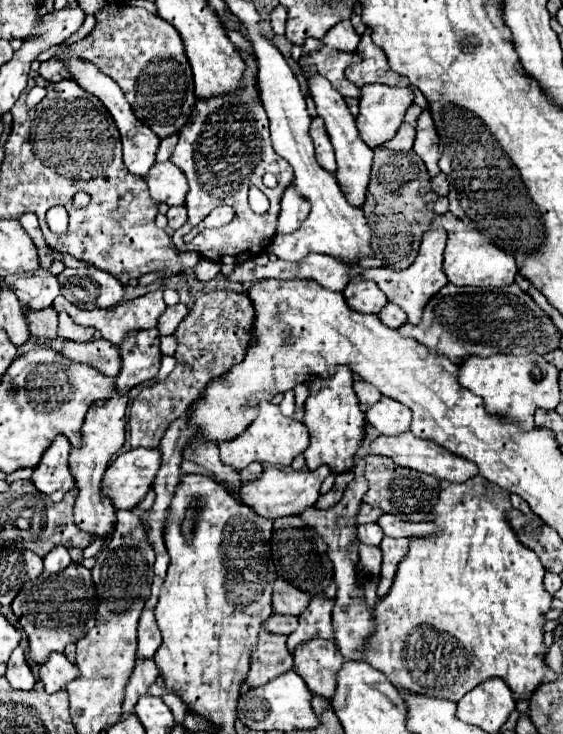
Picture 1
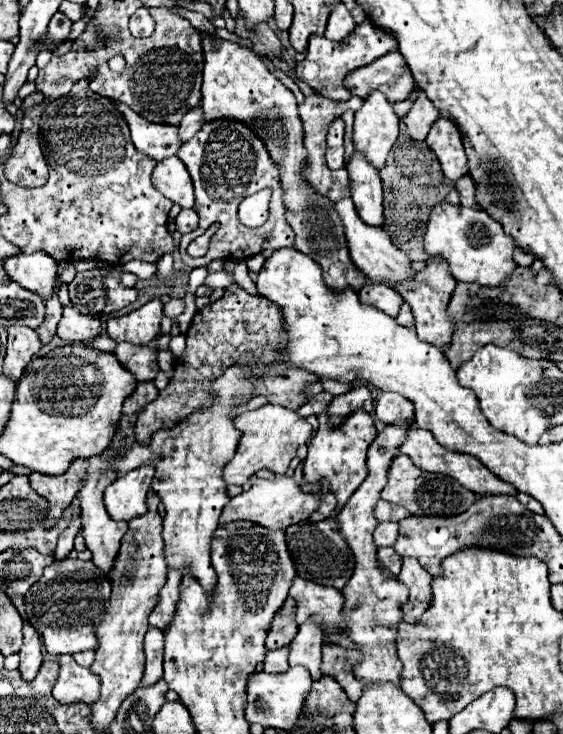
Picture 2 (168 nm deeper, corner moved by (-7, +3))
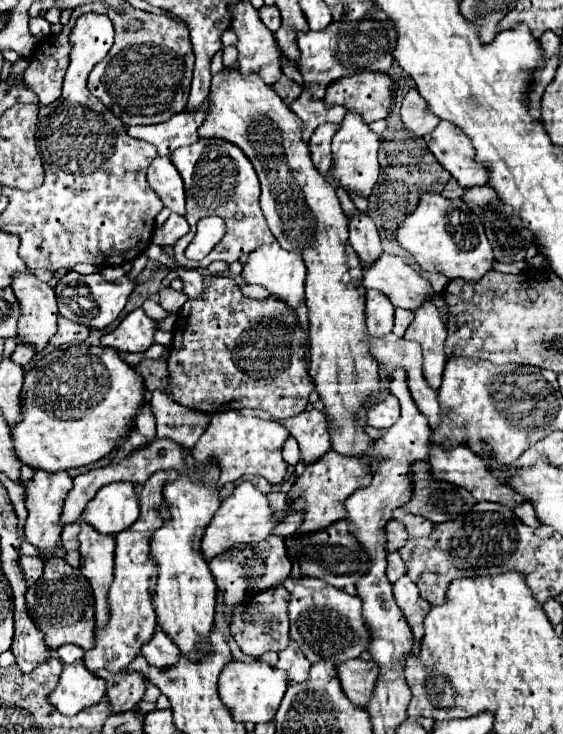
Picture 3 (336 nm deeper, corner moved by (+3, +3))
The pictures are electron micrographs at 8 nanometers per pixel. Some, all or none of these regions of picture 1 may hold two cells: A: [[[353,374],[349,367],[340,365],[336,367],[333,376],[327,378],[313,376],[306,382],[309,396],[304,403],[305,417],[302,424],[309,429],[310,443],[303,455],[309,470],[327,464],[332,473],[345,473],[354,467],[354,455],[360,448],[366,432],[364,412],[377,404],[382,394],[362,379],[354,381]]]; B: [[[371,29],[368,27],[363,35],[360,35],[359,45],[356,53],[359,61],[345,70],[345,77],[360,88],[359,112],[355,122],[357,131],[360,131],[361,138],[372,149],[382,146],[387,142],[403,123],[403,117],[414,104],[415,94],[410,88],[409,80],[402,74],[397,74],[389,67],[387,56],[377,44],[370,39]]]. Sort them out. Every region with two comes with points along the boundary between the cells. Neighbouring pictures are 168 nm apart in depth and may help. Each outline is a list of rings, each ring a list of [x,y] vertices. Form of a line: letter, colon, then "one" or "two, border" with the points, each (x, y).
A: two, border (354, 381), (352, 384), (353, 391), (363, 413)
B: two, border (409, 86), (374, 82), (366, 83), (360, 89)

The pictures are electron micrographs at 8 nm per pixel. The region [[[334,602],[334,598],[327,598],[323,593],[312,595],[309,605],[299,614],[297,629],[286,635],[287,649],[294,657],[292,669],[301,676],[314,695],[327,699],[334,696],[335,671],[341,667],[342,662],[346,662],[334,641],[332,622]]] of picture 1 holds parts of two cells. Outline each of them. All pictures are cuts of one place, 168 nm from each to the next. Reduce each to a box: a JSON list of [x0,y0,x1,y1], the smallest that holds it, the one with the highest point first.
[[286,593,334,653],[292,638,346,696]]

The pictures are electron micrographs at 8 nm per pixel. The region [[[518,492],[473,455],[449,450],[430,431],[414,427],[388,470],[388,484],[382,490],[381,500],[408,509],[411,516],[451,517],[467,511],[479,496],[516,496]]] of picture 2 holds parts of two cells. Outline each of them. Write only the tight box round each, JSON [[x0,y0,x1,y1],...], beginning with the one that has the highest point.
[[399,427,519,497],[381,454,477,517]]

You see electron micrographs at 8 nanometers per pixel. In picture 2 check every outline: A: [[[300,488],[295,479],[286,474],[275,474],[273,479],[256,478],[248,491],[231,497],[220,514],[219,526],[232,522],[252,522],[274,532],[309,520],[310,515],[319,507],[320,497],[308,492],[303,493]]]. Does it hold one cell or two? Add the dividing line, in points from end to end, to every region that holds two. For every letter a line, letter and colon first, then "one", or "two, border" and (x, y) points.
A: one

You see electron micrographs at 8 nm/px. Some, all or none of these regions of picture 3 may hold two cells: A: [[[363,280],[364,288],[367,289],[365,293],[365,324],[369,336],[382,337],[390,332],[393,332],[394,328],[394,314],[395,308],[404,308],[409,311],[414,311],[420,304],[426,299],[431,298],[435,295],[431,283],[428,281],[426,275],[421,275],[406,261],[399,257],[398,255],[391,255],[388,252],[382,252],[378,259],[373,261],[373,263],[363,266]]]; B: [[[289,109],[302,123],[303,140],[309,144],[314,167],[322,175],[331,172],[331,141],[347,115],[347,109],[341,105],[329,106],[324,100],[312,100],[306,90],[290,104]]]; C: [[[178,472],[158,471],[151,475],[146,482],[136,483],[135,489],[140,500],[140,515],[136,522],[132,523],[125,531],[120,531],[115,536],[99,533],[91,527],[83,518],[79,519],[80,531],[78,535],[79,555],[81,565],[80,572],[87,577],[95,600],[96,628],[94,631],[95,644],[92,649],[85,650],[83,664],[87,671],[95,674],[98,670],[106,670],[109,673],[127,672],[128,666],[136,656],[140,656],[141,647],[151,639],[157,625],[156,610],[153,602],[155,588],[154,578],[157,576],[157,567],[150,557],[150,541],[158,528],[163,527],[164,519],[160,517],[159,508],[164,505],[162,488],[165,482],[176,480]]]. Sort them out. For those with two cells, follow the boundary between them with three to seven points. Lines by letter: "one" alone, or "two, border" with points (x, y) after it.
A: two, border (367, 290), (369, 288), (379, 290), (395, 307)
B: two, border (338, 124), (332, 122), (321, 124), (310, 135), (309, 143)
C: two, border (115, 536), (112, 580), (106, 595), (108, 618), (101, 626), (96, 626)

